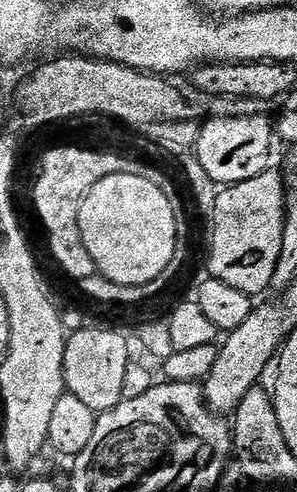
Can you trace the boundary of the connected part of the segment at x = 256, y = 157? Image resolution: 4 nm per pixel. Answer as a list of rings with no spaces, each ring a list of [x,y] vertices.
[[[228,100],[223,103],[224,114],[216,114],[212,119],[205,121],[200,127],[200,138],[196,141],[194,151],[196,159],[206,168],[210,180],[214,180],[221,187],[233,186],[242,180],[254,180],[262,171],[269,169],[268,149],[274,140],[274,122],[266,115],[260,114],[261,103],[251,100]]]

